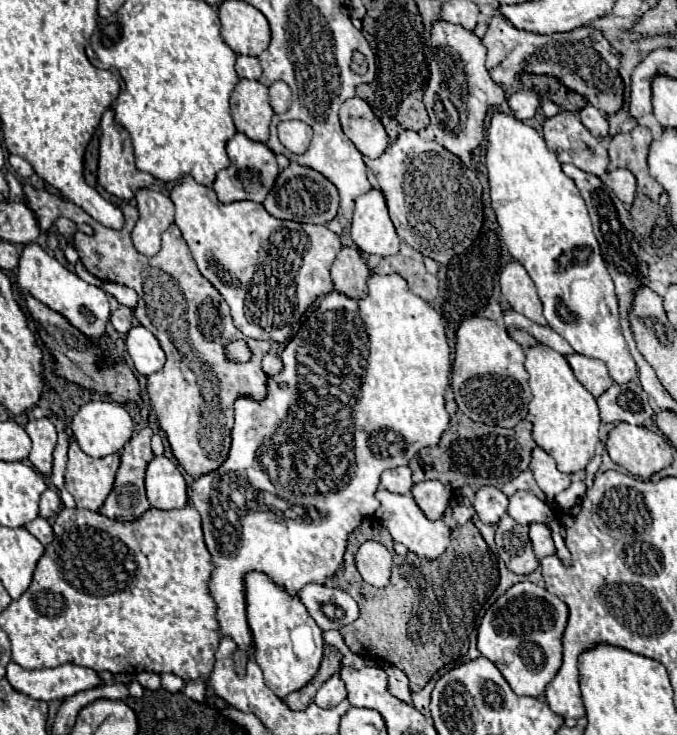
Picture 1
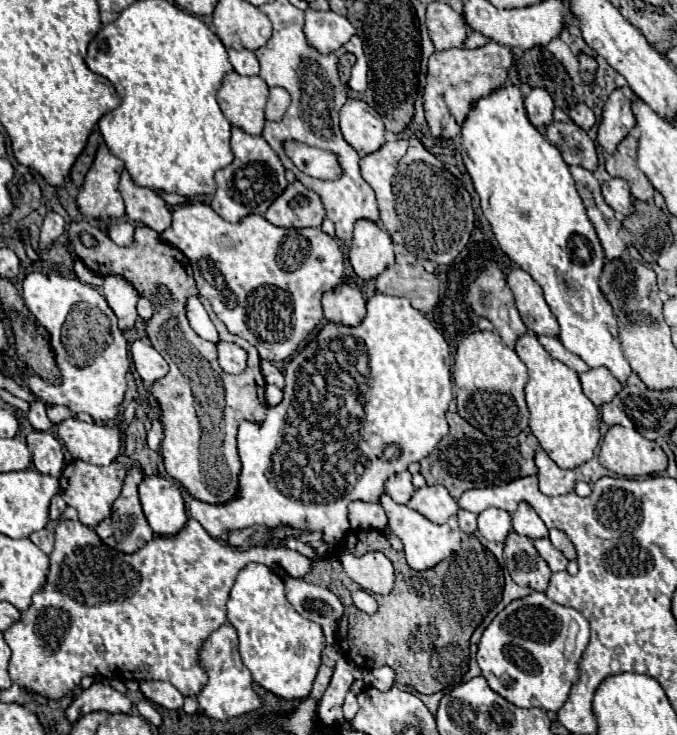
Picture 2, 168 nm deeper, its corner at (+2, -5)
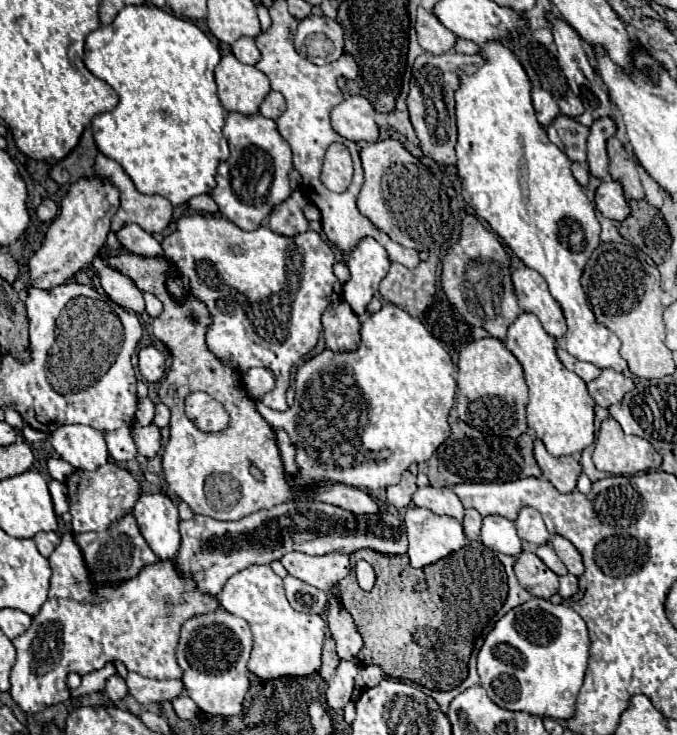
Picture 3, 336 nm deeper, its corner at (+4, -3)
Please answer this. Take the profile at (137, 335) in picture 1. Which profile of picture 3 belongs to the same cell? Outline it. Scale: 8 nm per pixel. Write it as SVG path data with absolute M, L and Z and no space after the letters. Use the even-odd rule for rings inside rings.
M144 347L140 349L138 353L138 369L140 369L140 375L150 381L150 383L156 383L160 381L160 377L164 375L164 353L158 351L156 347Z

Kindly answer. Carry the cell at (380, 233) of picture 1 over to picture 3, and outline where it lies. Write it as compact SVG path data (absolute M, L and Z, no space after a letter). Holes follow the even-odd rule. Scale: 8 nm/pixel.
M364 237L348 255L346 265L350 269L350 281L344 285L344 299L356 315L362 315L380 281L388 273L390 259L378 241Z

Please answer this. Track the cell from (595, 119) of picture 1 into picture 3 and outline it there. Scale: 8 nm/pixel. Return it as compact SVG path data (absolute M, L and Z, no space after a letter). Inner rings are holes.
M564 97L564 99L560 99L560 113L562 115L568 115L568 117L578 117L578 115L582 115L582 101L578 99L578 97Z

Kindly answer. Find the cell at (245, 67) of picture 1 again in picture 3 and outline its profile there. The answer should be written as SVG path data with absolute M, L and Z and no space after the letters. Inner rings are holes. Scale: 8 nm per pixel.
M240 37L234 45L232 45L232 55L246 65L254 65L260 59L260 51L254 45L254 39L250 37Z

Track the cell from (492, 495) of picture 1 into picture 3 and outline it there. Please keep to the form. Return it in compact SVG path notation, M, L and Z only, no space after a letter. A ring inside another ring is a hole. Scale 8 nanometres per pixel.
M498 515L484 517L480 539L488 549L500 551L512 557L516 557L522 551L522 541L516 535L516 527L506 517L498 517Z

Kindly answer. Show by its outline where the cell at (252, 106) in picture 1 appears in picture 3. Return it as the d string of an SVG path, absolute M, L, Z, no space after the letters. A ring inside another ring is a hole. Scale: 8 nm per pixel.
M232 53L222 57L214 75L218 99L226 111L236 111L250 117L258 113L260 103L270 93L268 77L256 67L240 63Z

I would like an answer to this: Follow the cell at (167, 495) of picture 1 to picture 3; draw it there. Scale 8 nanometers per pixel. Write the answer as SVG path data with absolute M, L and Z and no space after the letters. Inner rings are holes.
M166 493L140 495L132 513L138 521L142 537L160 559L170 559L178 553L180 517L176 503Z

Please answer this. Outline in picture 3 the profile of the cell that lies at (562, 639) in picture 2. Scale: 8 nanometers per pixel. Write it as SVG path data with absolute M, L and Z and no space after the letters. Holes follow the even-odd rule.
M532 597L530 601L510 609L502 619L496 621L492 631L486 635L482 649L478 651L478 675L488 697L510 711L526 711L538 717L568 719L574 715L576 695L582 687L586 663L588 663L588 627L584 619L564 605L554 605L546 599Z

